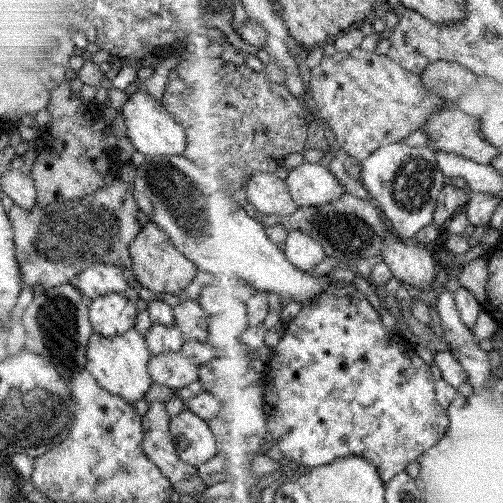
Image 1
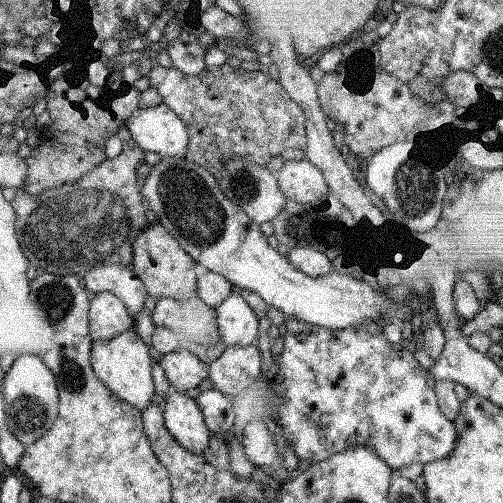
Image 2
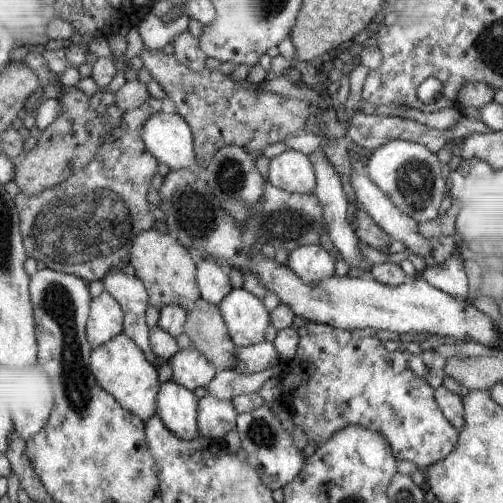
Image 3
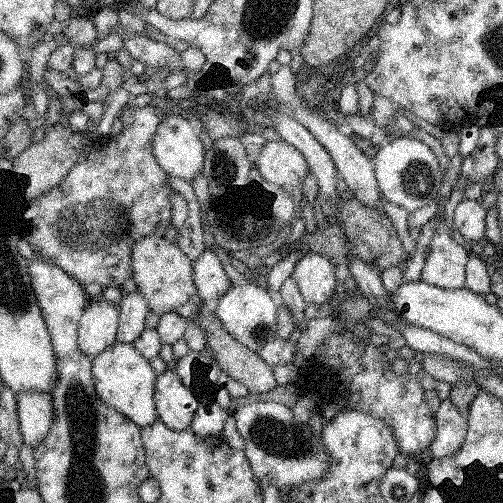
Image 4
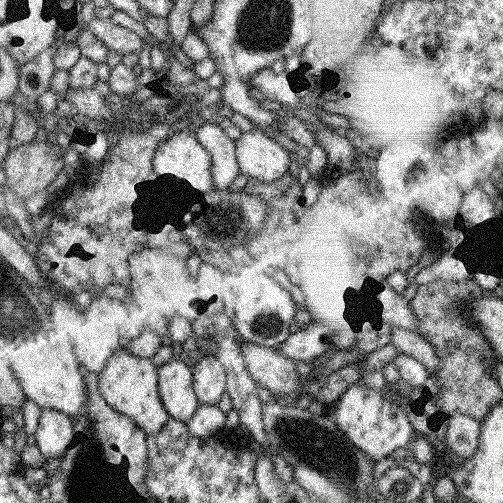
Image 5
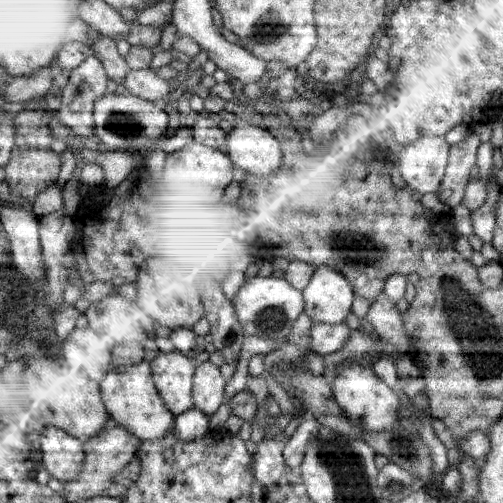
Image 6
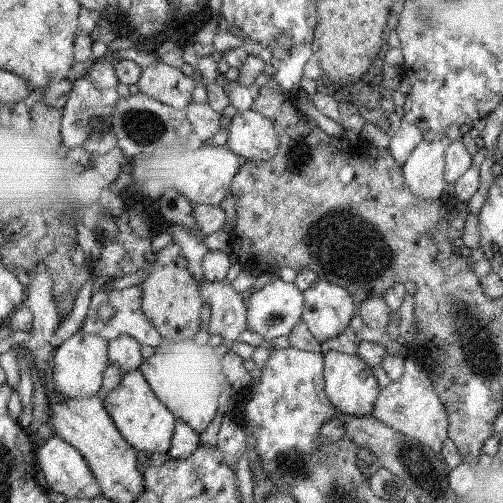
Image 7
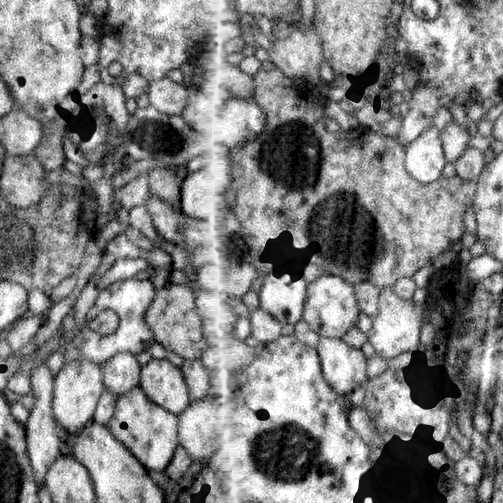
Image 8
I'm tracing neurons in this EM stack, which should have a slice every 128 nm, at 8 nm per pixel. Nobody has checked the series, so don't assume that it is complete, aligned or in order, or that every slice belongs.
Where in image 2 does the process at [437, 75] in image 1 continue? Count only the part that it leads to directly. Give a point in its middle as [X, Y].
[461, 89]

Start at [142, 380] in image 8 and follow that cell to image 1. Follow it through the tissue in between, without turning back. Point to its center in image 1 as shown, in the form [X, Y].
[195, 445]

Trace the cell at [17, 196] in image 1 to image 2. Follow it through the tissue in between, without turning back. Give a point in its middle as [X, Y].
[8, 169]

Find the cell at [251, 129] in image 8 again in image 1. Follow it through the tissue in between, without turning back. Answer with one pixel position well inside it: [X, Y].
[311, 185]

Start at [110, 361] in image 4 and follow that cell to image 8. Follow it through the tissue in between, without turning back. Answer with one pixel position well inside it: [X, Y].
[151, 433]

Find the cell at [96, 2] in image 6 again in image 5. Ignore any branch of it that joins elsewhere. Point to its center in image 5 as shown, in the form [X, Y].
[120, 40]

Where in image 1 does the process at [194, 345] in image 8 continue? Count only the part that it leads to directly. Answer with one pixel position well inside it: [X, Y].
[157, 265]

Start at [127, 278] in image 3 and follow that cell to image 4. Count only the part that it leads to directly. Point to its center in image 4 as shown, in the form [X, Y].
[134, 306]

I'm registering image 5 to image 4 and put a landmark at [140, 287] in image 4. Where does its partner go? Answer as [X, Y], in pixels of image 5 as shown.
[135, 292]

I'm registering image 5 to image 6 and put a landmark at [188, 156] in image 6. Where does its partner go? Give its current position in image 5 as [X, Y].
[186, 155]

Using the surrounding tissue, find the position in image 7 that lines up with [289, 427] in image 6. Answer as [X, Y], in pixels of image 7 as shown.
[285, 431]

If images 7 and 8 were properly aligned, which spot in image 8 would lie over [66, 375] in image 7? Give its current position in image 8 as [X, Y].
[67, 383]

